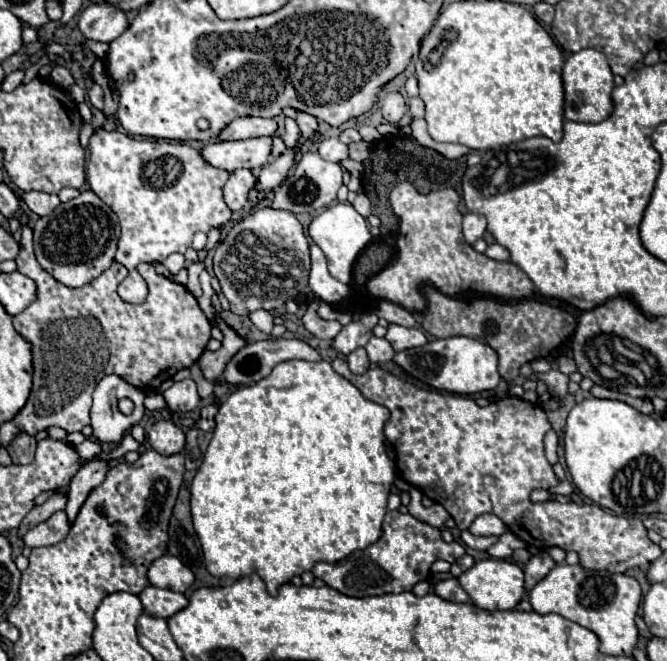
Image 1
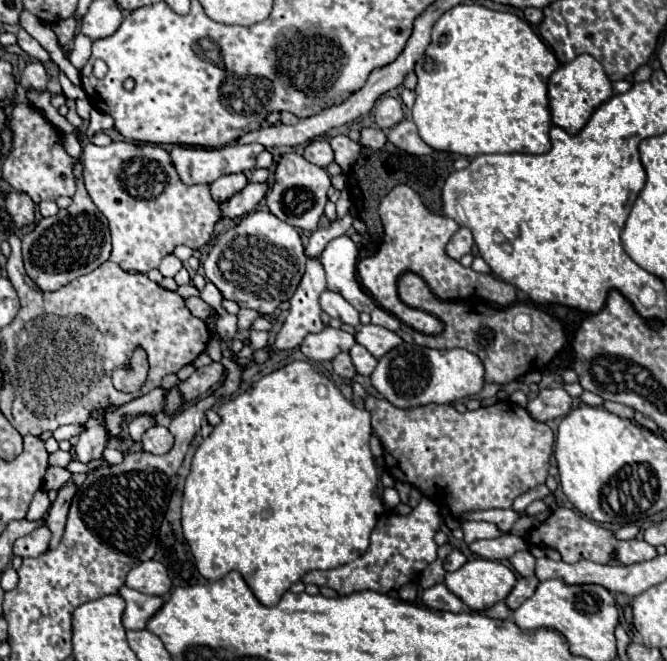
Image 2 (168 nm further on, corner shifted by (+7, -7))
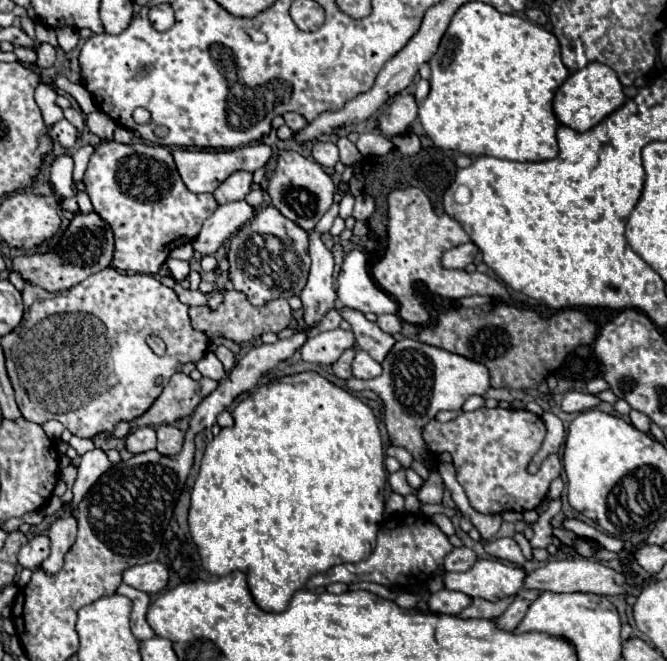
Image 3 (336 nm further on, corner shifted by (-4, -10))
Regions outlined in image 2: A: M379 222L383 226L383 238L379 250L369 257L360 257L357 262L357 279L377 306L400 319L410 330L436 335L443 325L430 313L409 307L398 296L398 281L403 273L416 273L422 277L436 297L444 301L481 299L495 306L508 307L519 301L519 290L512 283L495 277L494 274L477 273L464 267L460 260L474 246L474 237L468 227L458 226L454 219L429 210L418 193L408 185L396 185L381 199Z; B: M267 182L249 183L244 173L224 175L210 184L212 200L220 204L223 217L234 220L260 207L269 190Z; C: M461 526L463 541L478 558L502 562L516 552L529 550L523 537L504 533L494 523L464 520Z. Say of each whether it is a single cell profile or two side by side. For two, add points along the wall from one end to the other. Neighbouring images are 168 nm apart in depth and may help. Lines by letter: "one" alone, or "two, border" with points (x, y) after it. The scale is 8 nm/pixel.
A: two, border (459, 226), (445, 247), (445, 251), (459, 261)
B: two, border (248, 181), (240, 190), (220, 204)
C: two, border (506, 534), (495, 538), (474, 540), (468, 544)

